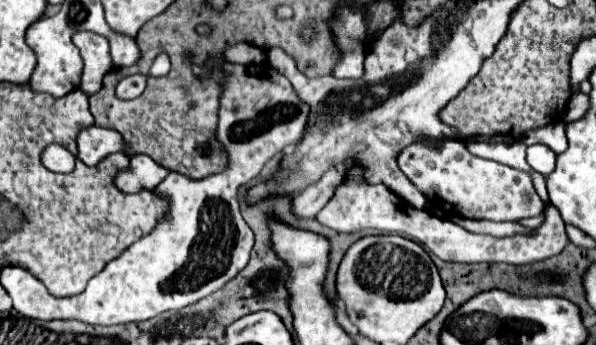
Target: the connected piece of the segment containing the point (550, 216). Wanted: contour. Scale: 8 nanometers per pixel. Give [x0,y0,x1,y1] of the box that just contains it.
[316,168,568,264]

